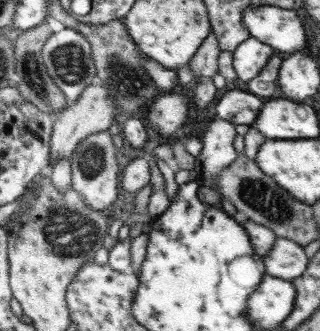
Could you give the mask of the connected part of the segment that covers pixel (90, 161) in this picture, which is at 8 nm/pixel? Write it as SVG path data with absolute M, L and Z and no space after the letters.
M101 131L83 139L73 152L72 187L86 200L93 209L101 210L114 208L119 192L119 152L114 144L114 135L109 131Z

